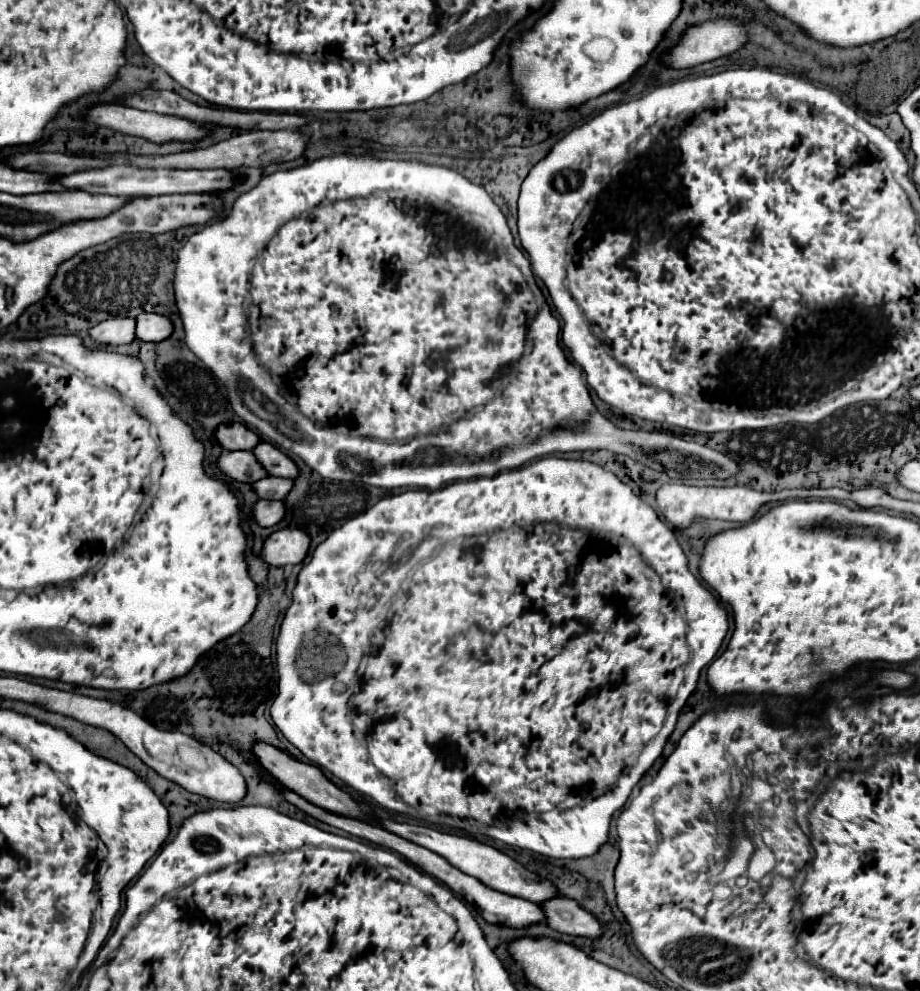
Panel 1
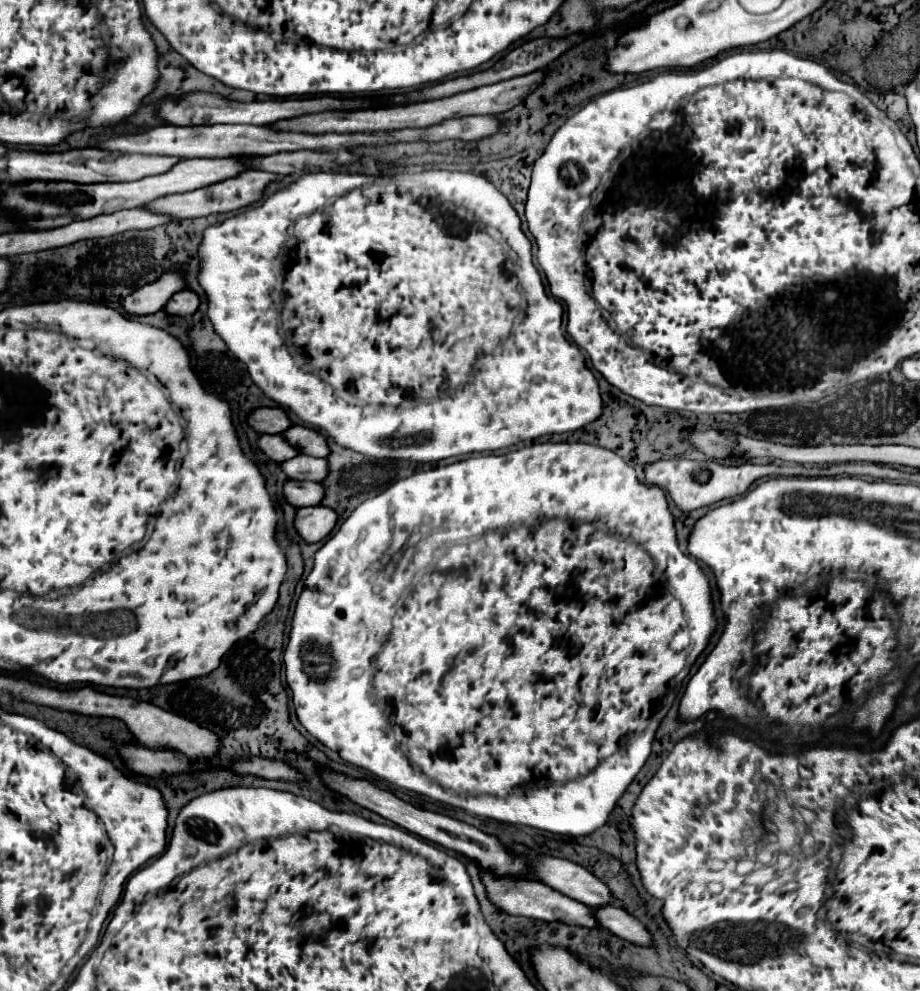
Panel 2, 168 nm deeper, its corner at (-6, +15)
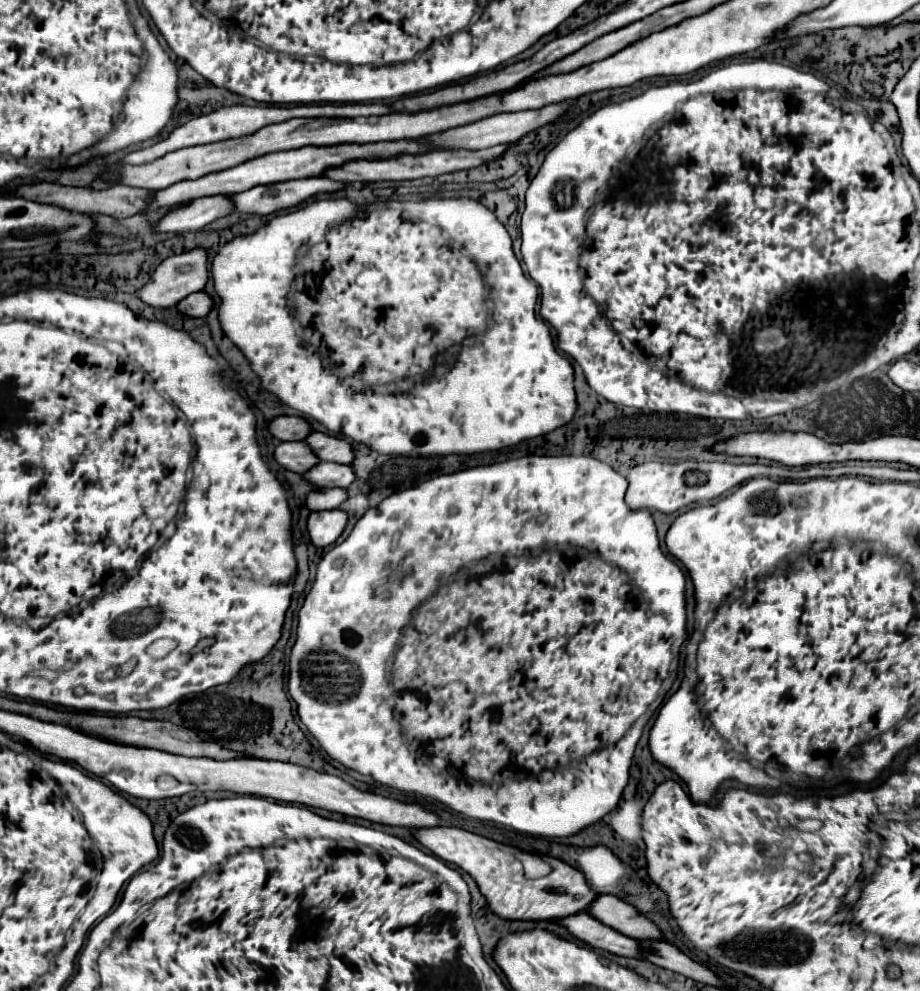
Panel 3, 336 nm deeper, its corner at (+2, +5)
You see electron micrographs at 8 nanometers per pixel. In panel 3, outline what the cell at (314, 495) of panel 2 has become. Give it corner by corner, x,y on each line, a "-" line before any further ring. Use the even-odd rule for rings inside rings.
327,488
327,490
315,490
309,492
305,498
305,506
311,512
319,512
319,510
333,510
339,506
339,502
343,502
343,488

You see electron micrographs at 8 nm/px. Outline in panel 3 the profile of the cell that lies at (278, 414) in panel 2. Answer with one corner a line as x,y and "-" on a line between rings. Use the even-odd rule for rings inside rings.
277,416
269,422
269,434
277,436
277,440
303,440
311,432
309,424
303,418
295,416

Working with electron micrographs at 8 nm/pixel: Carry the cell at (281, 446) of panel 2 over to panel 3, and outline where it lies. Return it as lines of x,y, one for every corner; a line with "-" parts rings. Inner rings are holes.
281,442
273,450
273,458
285,470
297,472
297,474
307,472
311,466
315,466
319,462
319,458
315,458
315,454
311,454
311,450
307,448
305,442

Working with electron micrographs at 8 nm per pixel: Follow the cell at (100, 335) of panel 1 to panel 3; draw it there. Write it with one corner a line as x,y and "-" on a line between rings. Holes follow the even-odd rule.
193,250
193,252
185,252
185,254
179,254
179,256
171,256
167,260
163,260
157,270
151,274
149,282
135,292
135,296
147,304
147,306
153,306
153,308
173,308
179,300
187,298
189,294
193,292
199,292
203,290
203,286
207,284
207,276
209,276
209,270
207,270
207,254
205,250
-
183,266
189,266
187,272
183,272
181,268

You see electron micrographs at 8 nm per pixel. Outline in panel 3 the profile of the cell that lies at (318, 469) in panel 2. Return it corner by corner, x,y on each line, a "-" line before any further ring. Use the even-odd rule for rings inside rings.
319,462
303,474
303,478
315,488
347,488
351,484
351,466
335,462

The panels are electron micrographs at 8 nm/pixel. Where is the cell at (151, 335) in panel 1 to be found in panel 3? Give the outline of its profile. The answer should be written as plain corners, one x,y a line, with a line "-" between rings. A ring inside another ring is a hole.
195,292
177,304
177,310
189,318
205,318
213,306
213,300
205,292

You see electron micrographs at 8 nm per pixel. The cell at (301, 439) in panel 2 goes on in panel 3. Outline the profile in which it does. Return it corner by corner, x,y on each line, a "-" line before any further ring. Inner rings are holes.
313,432
305,438
307,446
315,452
317,458
325,460
325,462
337,462
337,464
349,464
353,458
351,446
345,440
333,438
329,434
321,434
321,432

